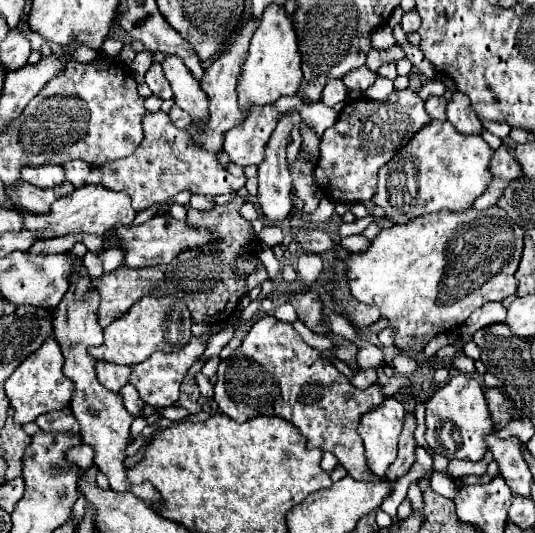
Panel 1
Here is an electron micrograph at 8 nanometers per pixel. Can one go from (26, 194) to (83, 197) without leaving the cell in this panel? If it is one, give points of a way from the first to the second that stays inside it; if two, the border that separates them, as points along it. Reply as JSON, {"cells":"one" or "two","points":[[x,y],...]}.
{"cells":"two","points":[[21,209],[32,213],[34,216],[45,216],[47,213],[50,213],[52,204],[56,200],[69,196],[75,189]]}

